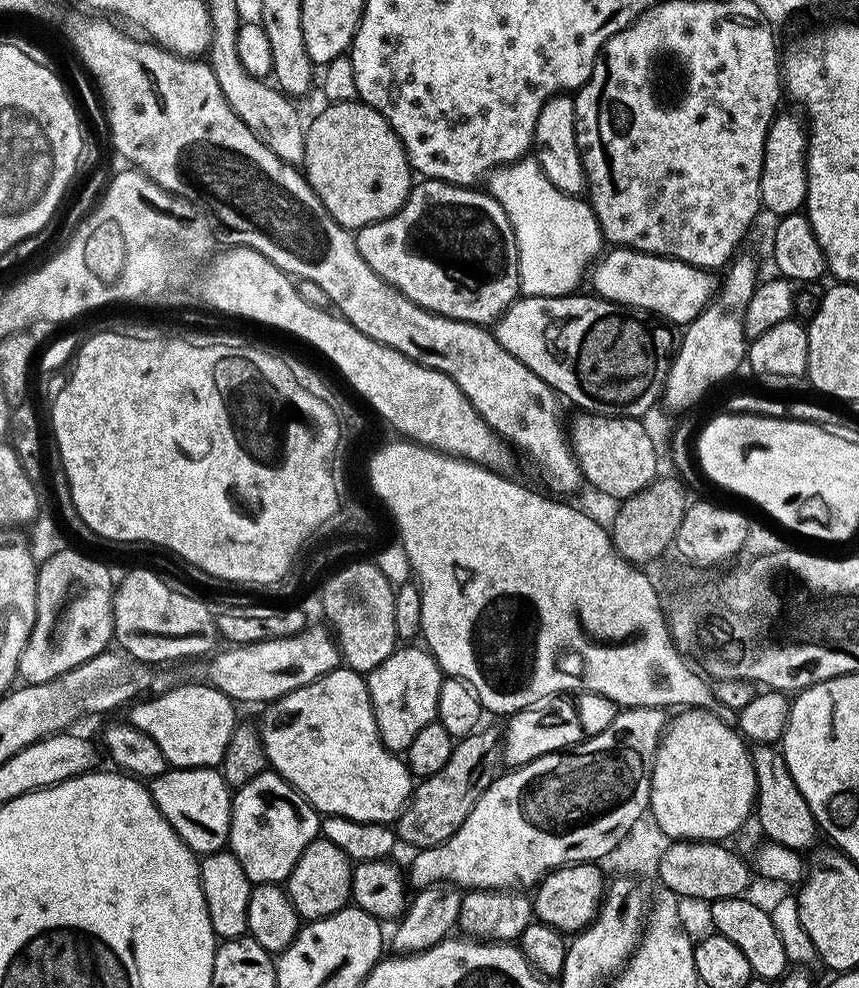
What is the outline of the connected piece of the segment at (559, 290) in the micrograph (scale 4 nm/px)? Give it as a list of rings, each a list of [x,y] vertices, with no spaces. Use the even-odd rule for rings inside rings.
[[[532,156],[505,165],[503,168],[497,168],[489,175],[486,186],[489,195],[492,195],[506,210],[512,229],[515,231],[521,293],[534,297],[558,297],[575,293],[579,289],[578,284],[581,282],[583,274],[585,277],[589,266],[599,257],[604,248],[603,232],[591,203],[558,190],[546,178],[540,164]]]

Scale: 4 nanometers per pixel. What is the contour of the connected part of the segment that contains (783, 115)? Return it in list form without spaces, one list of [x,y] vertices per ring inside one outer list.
[[[784,111],[777,114],[764,143],[760,203],[765,213],[773,212],[776,218],[801,211],[808,189],[808,129],[805,121],[797,116]]]

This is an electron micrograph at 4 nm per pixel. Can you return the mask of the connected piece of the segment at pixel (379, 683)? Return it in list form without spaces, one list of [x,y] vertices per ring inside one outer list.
[[[397,647],[396,651],[388,653],[386,662],[376,664],[366,676],[380,740],[397,754],[407,753],[410,742],[414,742],[421,730],[436,720],[438,690],[445,678],[431,651],[419,647]]]

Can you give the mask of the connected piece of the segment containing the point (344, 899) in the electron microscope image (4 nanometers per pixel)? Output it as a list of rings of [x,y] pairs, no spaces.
[[[317,838],[302,850],[302,856],[288,875],[286,891],[294,910],[299,914],[301,921],[307,922],[326,918],[338,910],[349,907],[352,899],[352,865],[334,842]]]

